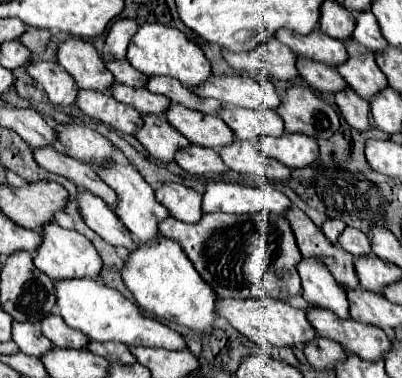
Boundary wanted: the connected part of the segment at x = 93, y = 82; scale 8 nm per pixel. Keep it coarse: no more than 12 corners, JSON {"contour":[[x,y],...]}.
{"contour":[[90,42],[58,48],[80,90],[110,92],[112,72]]}

